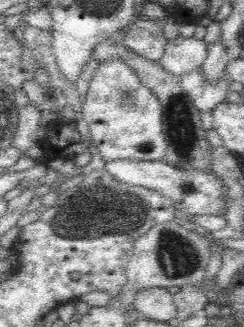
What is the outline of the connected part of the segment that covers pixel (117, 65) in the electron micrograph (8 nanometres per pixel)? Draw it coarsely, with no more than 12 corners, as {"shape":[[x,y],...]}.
{"shape":[[119,57],[82,117],[105,163],[165,161],[159,99]]}

